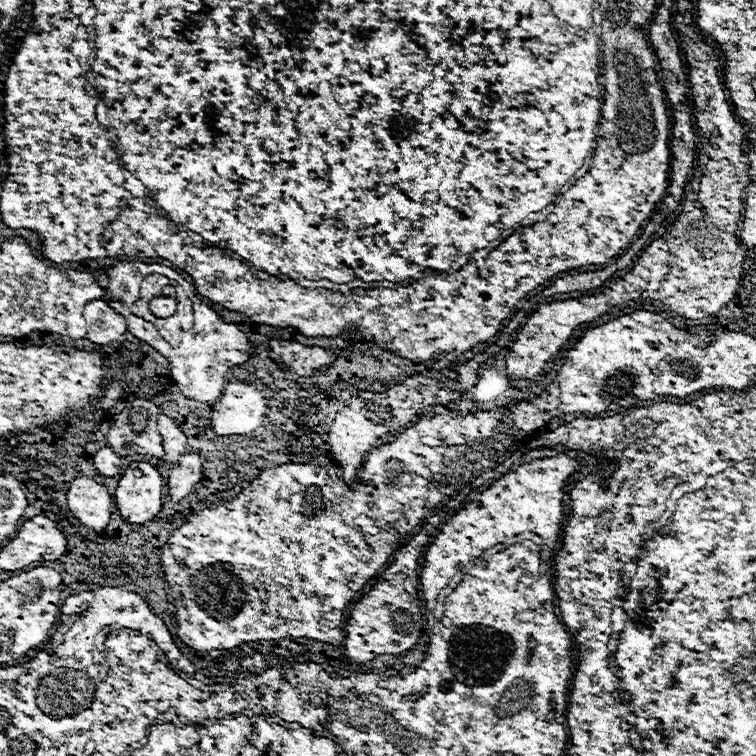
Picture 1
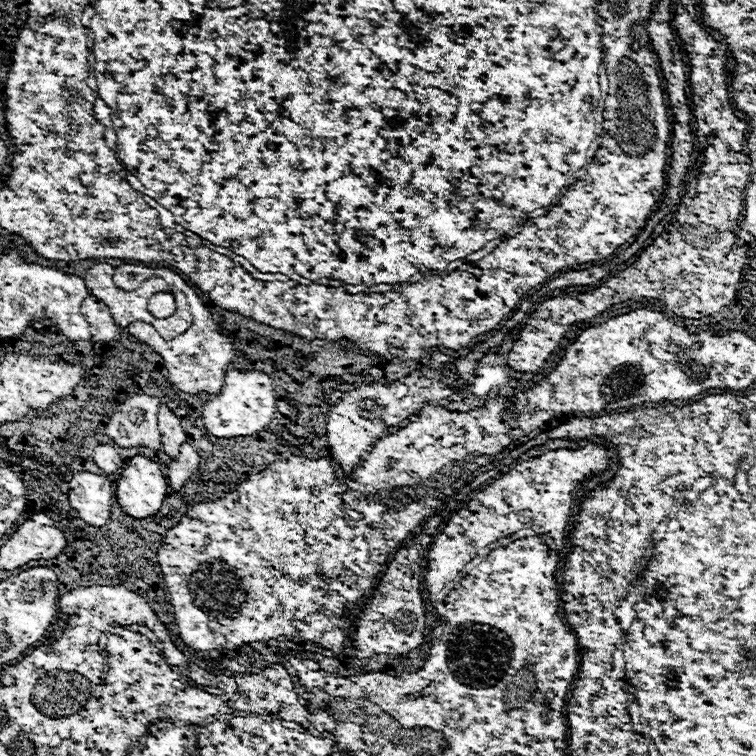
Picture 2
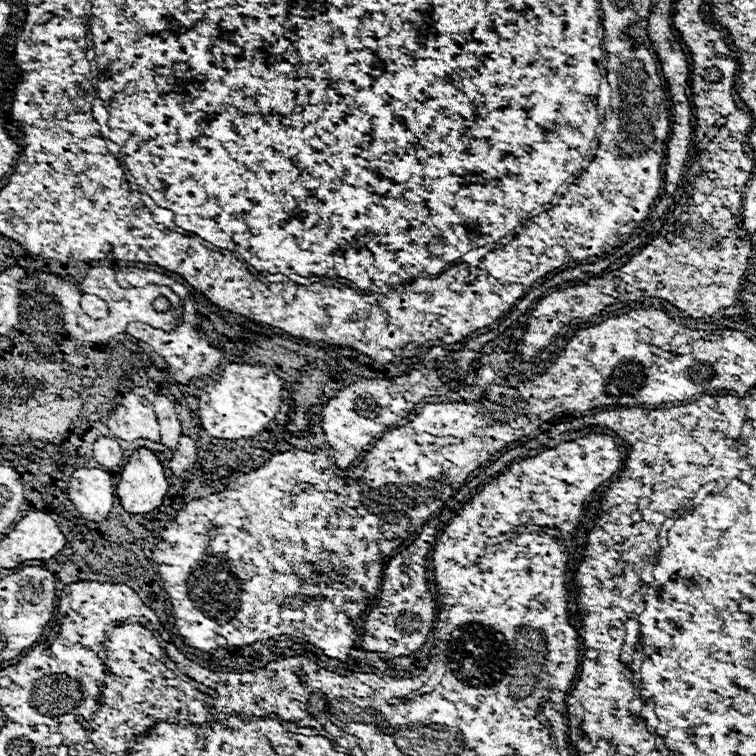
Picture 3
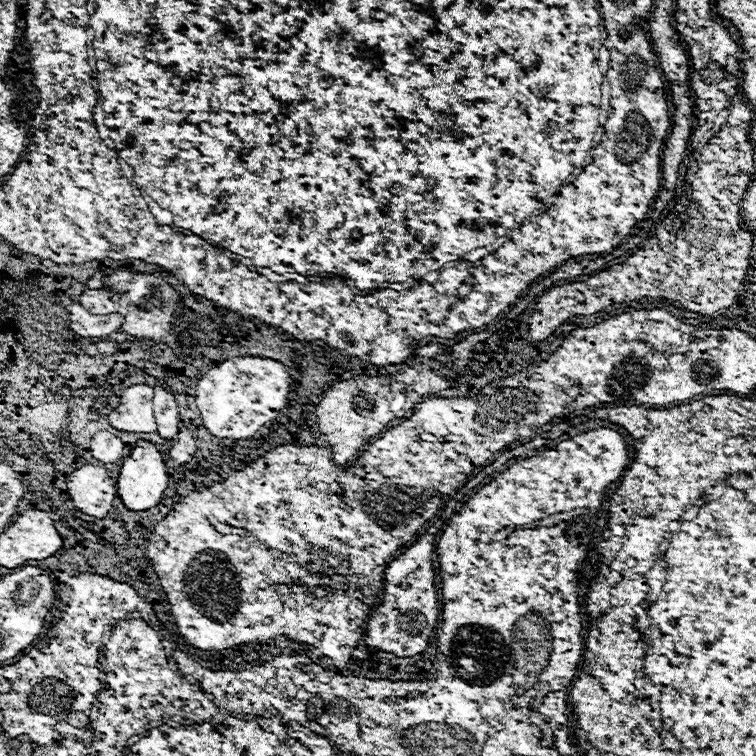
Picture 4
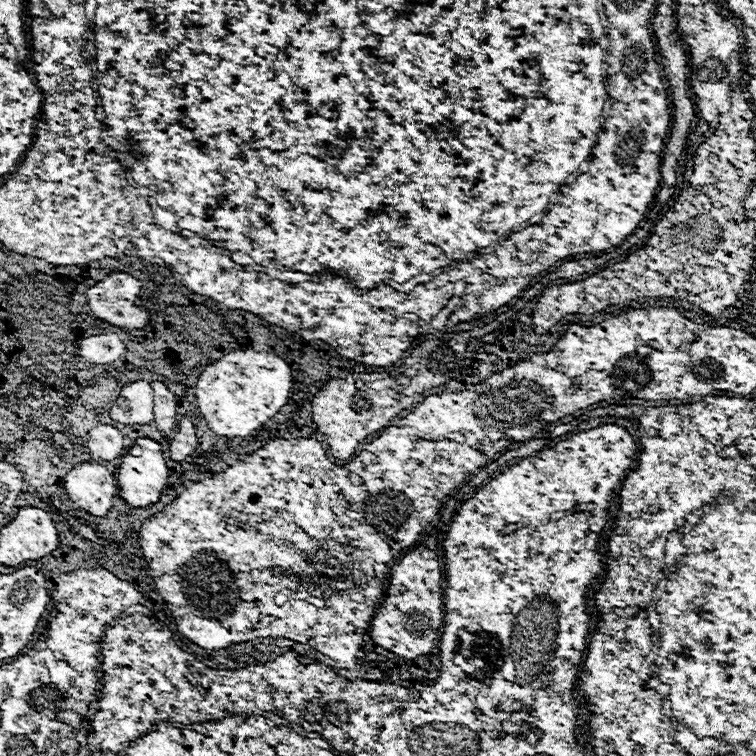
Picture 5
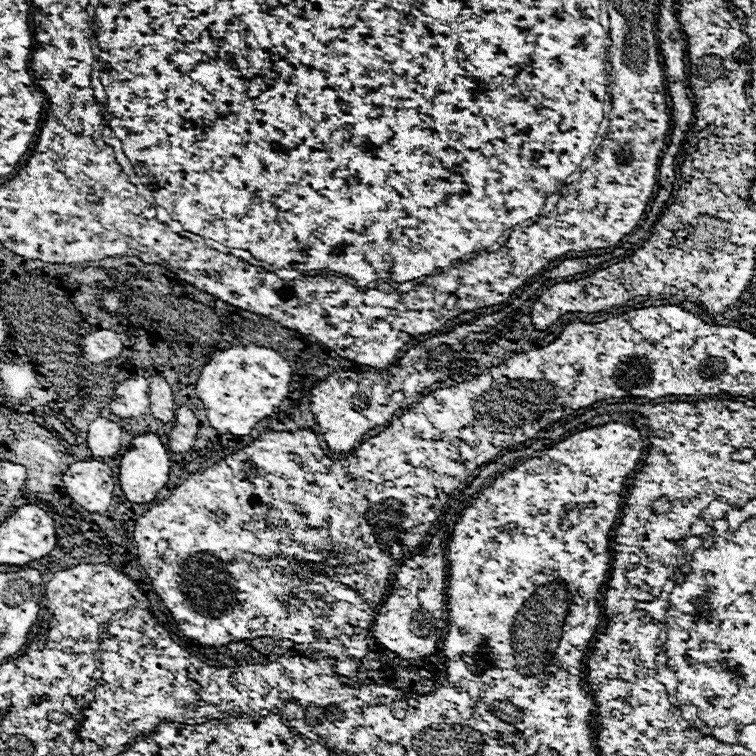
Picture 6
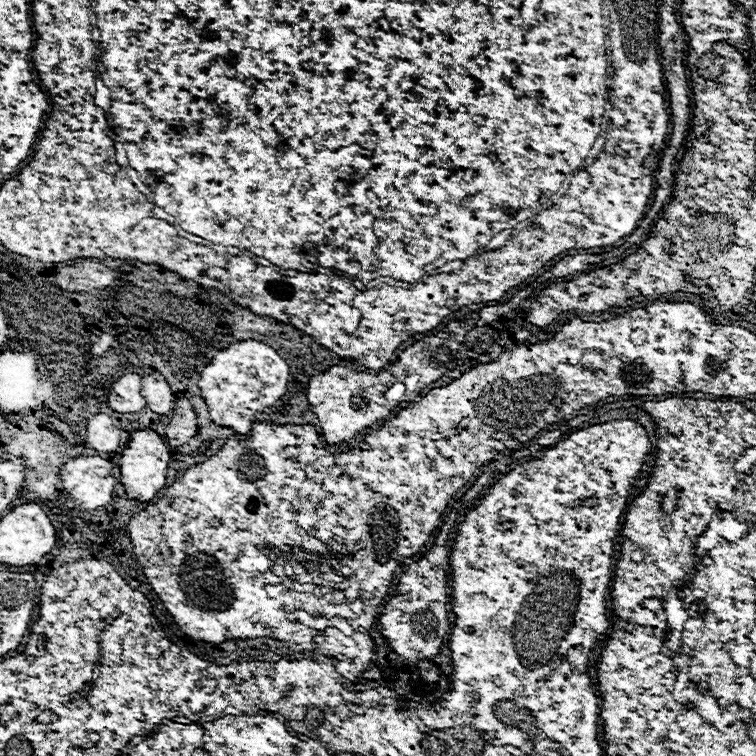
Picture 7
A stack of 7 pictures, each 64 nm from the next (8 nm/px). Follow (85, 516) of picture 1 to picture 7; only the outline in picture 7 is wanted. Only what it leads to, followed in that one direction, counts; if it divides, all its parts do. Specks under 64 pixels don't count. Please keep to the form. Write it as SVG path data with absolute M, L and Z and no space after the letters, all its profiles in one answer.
M78 456L64 464L64 468L60 470L60 478L62 478L64 490L72 496L72 500L82 510L98 510L98 508L106 508L110 504L114 484L116 484L116 478L112 476L110 460L104 460L100 456Z

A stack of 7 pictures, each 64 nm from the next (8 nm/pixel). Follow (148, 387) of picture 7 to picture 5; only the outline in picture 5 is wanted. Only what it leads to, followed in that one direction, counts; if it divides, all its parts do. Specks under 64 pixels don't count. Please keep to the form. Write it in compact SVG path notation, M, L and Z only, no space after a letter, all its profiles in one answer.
M156 380L150 386L154 390L154 422L162 434L168 434L174 430L174 426L178 422L176 420L178 404L174 400L174 394L166 388L166 384Z

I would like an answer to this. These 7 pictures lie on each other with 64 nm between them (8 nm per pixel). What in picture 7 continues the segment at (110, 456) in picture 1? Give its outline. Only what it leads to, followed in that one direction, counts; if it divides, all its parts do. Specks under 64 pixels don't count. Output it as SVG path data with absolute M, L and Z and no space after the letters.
M96 414L88 422L88 438L86 444L88 448L96 452L106 452L106 454L116 454L120 448L120 434L122 430L116 426L116 418L110 418L108 414Z

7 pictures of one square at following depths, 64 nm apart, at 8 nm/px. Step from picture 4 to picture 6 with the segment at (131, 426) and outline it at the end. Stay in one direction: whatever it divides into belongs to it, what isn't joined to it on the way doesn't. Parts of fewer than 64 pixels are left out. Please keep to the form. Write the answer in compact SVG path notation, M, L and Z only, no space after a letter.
M134 376L124 380L116 388L116 396L110 402L110 412L124 418L138 418L150 412L150 398L148 398L148 380L142 376Z

